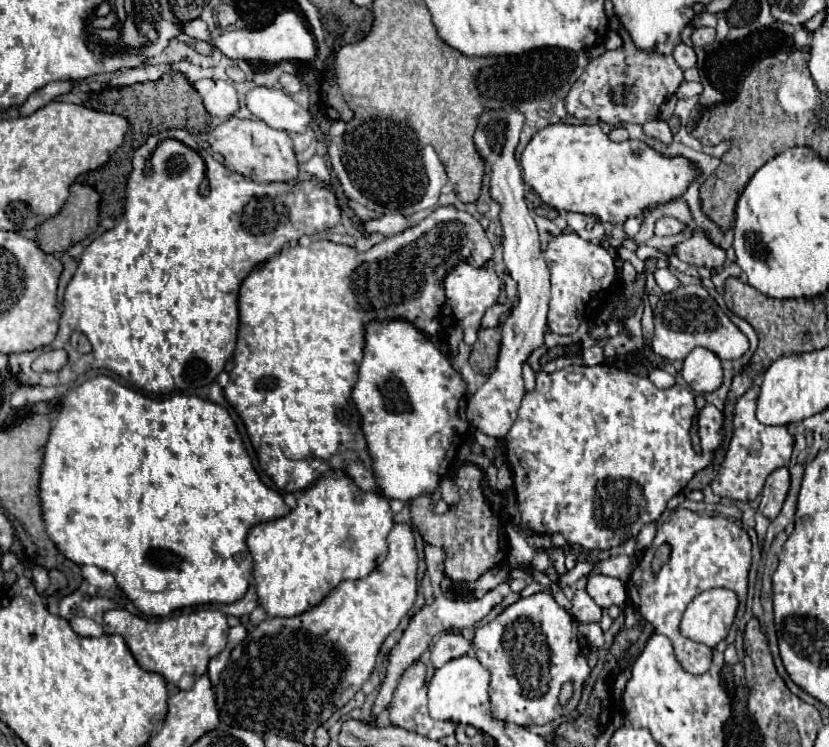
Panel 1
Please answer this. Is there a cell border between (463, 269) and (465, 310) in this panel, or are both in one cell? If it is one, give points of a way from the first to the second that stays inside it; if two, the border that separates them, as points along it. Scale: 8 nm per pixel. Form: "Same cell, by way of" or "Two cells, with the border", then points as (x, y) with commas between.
Same cell, by way of (464, 309)

